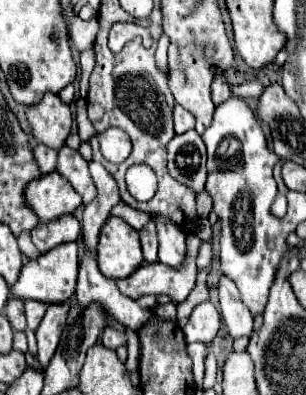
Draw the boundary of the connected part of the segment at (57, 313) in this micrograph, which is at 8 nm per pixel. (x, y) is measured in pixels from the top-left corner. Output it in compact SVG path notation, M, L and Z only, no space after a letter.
M70 301L48 305L48 311L46 311L44 319L40 321L40 325L36 329L36 339L38 339L36 359L40 361L42 367L46 367L50 363L50 359L52 359L56 347L58 347L68 309L70 309Z

